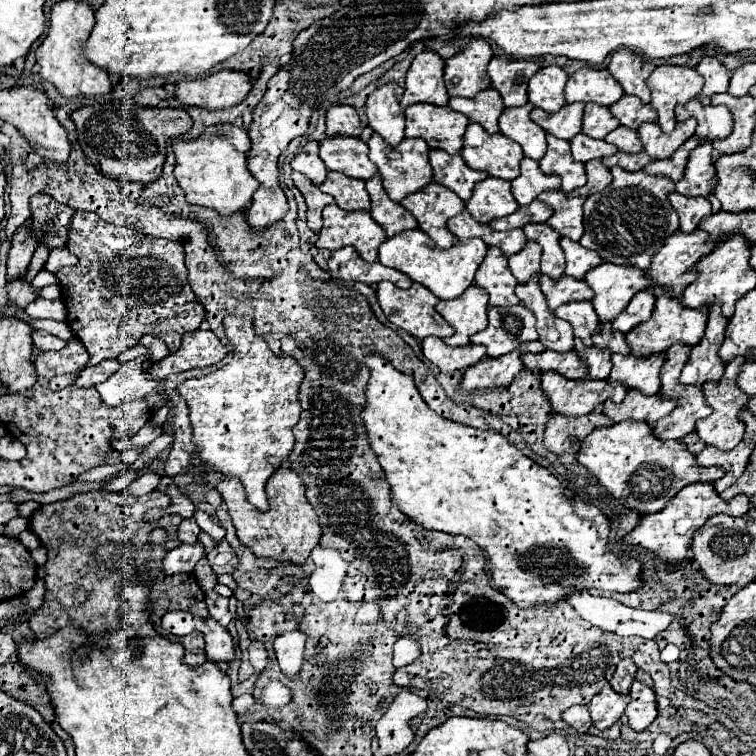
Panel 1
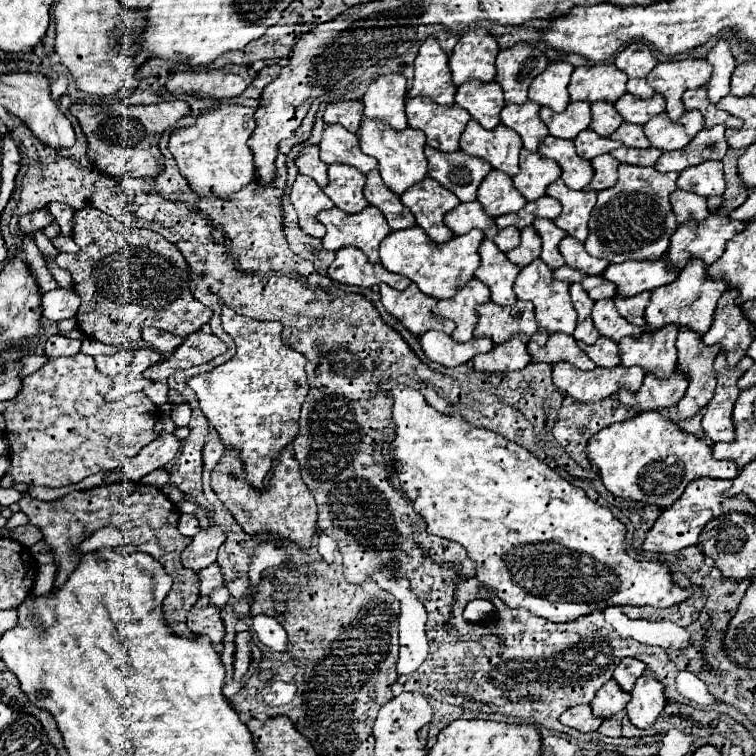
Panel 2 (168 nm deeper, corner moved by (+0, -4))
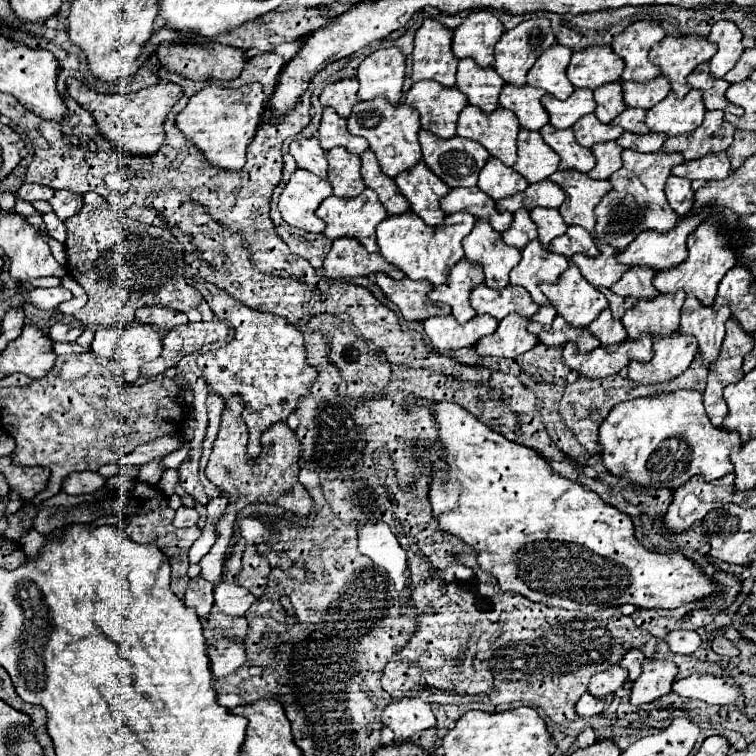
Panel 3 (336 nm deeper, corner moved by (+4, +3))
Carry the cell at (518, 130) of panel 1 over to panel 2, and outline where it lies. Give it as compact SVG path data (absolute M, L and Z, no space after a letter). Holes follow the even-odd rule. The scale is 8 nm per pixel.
M529 100L525 104L507 104L501 110L501 122L519 132L527 150L537 150L541 140L549 134L545 122L539 118L539 108L537 102Z

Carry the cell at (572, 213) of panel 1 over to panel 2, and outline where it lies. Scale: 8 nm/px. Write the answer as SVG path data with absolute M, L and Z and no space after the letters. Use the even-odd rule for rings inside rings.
M557 180L547 186L547 196L553 196L563 204L563 212L555 220L555 224L561 230L565 230L569 236L585 242L589 234L587 222L597 202L597 192L595 190L571 190L561 180Z

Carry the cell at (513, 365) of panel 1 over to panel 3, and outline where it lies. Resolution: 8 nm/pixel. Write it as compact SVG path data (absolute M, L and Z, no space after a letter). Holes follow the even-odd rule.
M509 315L499 321L499 327L493 335L477 341L477 355L487 357L521 357L537 345L537 337L527 331L527 317Z

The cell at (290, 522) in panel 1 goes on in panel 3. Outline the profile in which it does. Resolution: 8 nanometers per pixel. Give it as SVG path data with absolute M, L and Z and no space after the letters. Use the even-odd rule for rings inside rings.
M233 397L233 399L229 399L227 403L225 403L225 413L223 413L223 417L221 417L221 429L219 429L219 435L217 435L217 439L215 439L215 445L213 445L213 451L211 451L211 457L209 457L209 463L207 463L207 467L205 467L205 475L207 475L207 479L211 481L211 483L215 483L217 487L219 487L219 491L223 493L223 495L229 495L229 504L227 505L224 515L217 523L216 531L217 531L217 541L214 543L213 547L219 547L221 545L221 531L227 527L227 521L231 519L233 521L233 533L234 533L234 522L236 516L243 507L247 507L247 505L253 505L253 503L267 503L267 505L279 505L279 507L283 507L285 511L291 511L293 515L297 515L297 517L307 517L309 515L309 511L311 511L311 507L313 507L313 499L309 497L309 493L307 493L307 489L299 483L299 451L301 451L301 445L297 443L297 437L295 437L295 433L287 427L287 423L277 423L277 425L273 425L273 427L269 427L265 433L263 433L263 451L261 451L261 455L259 455L259 459L249 459L247 457L247 431L245 431L245 421L241 419L241 399L239 397Z

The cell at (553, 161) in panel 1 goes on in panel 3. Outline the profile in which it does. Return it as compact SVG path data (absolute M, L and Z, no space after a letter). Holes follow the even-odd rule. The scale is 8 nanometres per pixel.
M545 125L541 127L541 137L543 141L561 157L559 169L575 169L581 173L587 173L593 165L595 165L595 157L591 153L591 149L581 147L575 141L573 129L555 129L553 125Z

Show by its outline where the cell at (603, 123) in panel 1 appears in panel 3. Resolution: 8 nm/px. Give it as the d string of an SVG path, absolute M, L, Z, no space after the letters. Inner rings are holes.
M609 83L601 85L595 91L595 115L601 123L611 123L619 113L625 111L625 103L621 97L621 83Z

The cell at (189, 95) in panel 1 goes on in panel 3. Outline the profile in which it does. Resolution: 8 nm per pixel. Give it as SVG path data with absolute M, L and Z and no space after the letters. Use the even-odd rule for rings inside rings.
M213 43L213 45L207 45L207 47L203 47L203 45L191 45L191 47L161 45L157 49L157 59L159 59L161 67L165 67L169 73L177 73L177 75L191 79L191 81L211 81L211 79L235 81L245 67L245 57L243 57L241 49L219 45L219 43Z

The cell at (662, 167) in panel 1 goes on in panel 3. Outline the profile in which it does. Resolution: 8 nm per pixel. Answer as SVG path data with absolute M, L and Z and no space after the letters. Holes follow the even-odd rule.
M707 111L705 121L691 133L669 137L663 145L665 153L681 153L685 161L699 159L709 153L725 151L733 143L733 125L723 119L723 111Z

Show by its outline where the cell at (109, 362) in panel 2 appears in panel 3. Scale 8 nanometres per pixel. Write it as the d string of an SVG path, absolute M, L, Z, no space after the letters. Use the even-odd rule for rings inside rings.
M107 327L107 329L97 329L95 331L95 339L91 343L91 351L99 357L105 359L113 359L115 355L115 347L117 347L117 339L121 337L123 329L119 327Z

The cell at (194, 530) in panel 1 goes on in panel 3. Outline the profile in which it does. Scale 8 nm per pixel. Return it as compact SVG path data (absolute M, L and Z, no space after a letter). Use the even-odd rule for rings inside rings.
M179 507L175 511L175 519L173 519L173 525L175 527L193 527L197 525L197 511L191 509L191 507Z

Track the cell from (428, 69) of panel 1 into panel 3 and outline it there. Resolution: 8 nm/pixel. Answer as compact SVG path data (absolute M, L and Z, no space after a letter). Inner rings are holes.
M425 19L415 33L411 81L437 81L443 87L455 87L457 59L451 53L453 33L435 19Z

